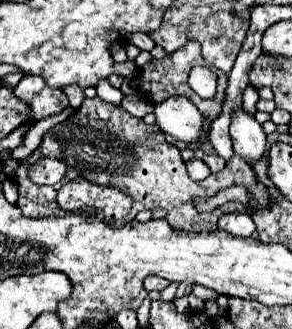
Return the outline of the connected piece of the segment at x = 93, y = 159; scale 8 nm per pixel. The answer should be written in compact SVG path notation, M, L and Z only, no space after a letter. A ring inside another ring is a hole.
M99 96L85 98L79 110L75 110L63 124L51 128L43 136L39 154L67 162L67 174L55 186L35 186L35 182L31 182L28 176L30 165L25 165L25 161L21 161L17 170L17 186L19 186L17 206L29 218L57 216L57 190L69 180L77 178L85 178L89 182L97 182L99 186L117 188L129 194L133 198L133 208L129 216L135 216L139 210L167 208L169 226L185 232L213 232L223 214L231 212L251 214L251 210L259 210L259 206L267 206L267 202L271 202L267 186L257 182L255 172L239 156L233 156L221 172L209 174L207 180L203 182L191 180L185 170L185 162L181 158L179 148L171 146L165 140L165 134L159 130L157 124L149 126L139 118L133 118L121 106L109 104ZM233 184L247 186L247 190L253 194L251 204L243 206L241 202L227 202L207 214L199 214L199 210L195 210L193 202L195 198L211 198L211 194L217 194L219 190L225 190L227 186Z

